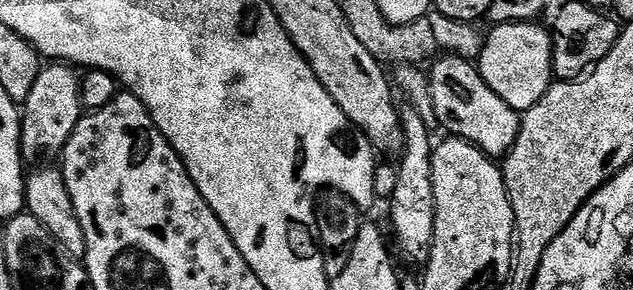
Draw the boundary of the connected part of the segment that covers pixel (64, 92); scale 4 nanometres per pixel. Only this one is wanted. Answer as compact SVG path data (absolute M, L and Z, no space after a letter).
M48 64L34 80L30 96L22 103L20 119L20 153L25 163L48 164L51 158L59 159L70 136L74 136L82 117L82 78L76 74L79 73L67 64Z

